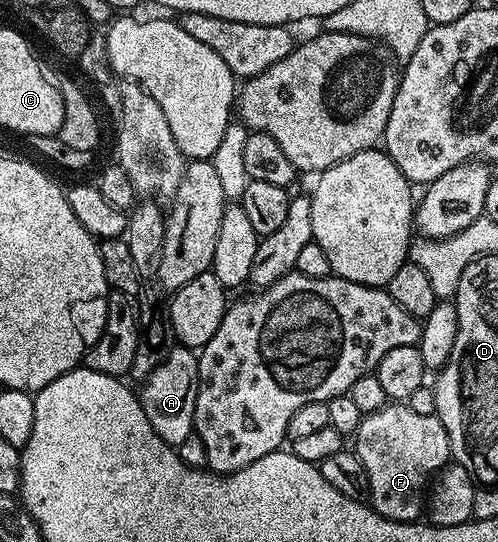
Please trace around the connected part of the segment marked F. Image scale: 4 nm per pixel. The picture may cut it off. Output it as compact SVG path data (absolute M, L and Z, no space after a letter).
M386 404L381 410L364 415L355 435L355 452L359 460L363 460L363 468L367 468L369 480L368 501L375 512L379 512L387 520L396 522L416 522L422 517L427 506L427 491L437 473L451 461L453 449L447 436L447 428L437 419L436 414L423 416L423 412L415 412L407 404Z

